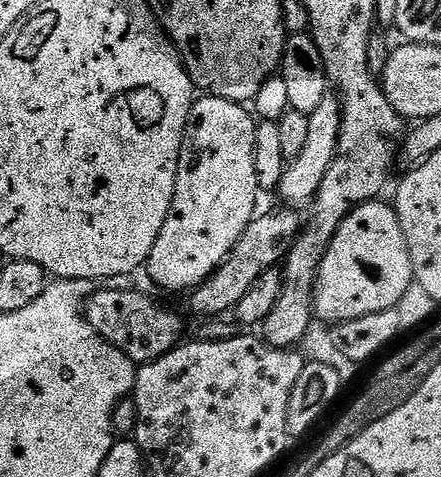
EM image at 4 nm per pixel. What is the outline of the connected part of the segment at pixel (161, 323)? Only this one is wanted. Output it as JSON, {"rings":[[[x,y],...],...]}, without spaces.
{"rings":[[[93,290],[84,301],[83,314],[92,325],[92,329],[100,333],[114,348],[120,349],[135,365],[159,359],[179,346],[184,337],[184,323],[181,317],[138,291]]]}

